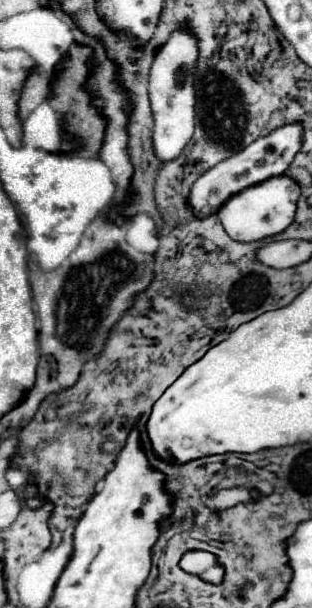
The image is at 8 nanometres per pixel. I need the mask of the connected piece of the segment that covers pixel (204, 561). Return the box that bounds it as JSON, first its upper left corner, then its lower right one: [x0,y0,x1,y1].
[179,551,225,585]

